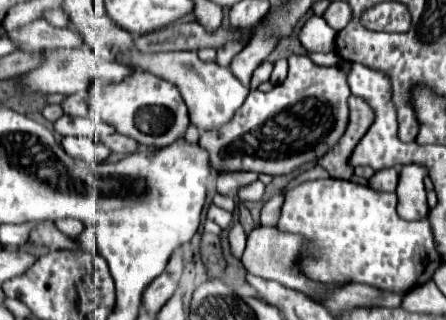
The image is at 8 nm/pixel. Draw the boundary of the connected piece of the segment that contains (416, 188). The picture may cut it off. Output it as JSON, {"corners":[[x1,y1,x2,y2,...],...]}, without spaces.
{"corners":[[420,163,404,165,400,171,398,181,398,215,406,221,420,220,428,215,429,206,426,203,426,191,424,191,424,177,428,175,428,169]]}

